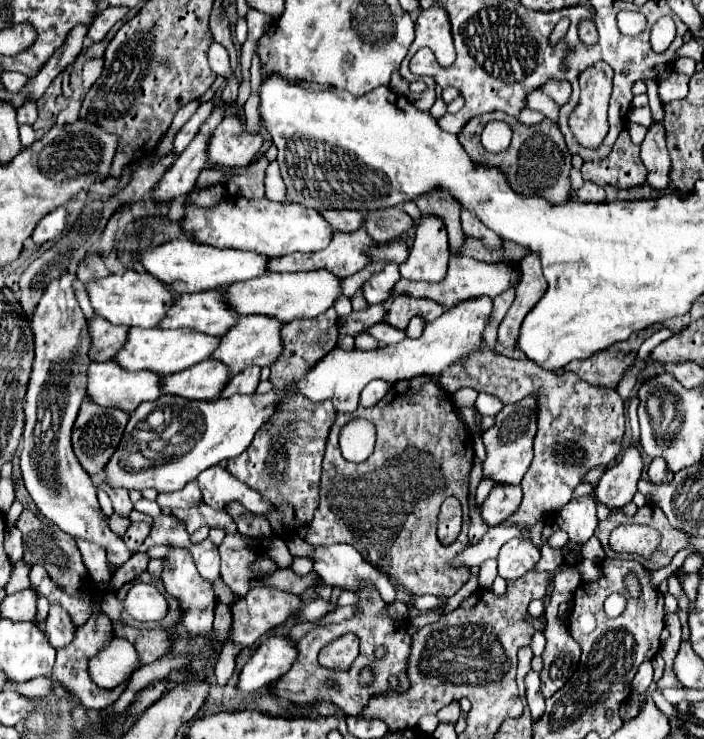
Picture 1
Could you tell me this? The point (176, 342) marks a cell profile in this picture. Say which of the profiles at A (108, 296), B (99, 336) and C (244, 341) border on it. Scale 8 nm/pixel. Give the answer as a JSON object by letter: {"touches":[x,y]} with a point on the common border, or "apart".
{"A":{"touches":[141,327]},"B":{"touches":[122,344]},"C":{"touches":[215,346]}}

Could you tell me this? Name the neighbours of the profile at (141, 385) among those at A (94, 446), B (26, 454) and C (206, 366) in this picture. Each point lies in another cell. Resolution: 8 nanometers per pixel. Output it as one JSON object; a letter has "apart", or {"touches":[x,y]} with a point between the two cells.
{"A":{"touches":[107,408]},"B":{"touches":[86,380]},"C":{"touches":[159,385]}}

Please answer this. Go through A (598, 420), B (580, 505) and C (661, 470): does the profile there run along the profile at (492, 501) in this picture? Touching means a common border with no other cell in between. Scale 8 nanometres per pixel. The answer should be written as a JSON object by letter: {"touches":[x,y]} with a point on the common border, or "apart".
{"A":{"touches":[520,502]},"B":"apart","C":"apart"}

